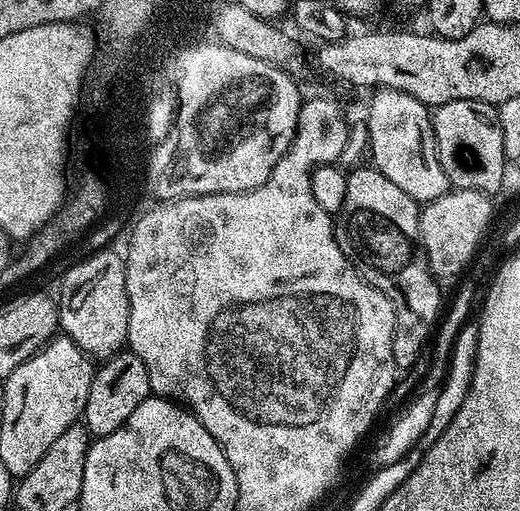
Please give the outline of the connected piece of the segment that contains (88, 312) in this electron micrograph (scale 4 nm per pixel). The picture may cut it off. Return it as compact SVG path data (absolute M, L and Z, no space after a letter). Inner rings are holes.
M113 250L91 252L82 261L71 263L60 277L56 303L58 327L80 350L95 361L101 362L115 356L127 347L130 303L126 289L126 262Z

